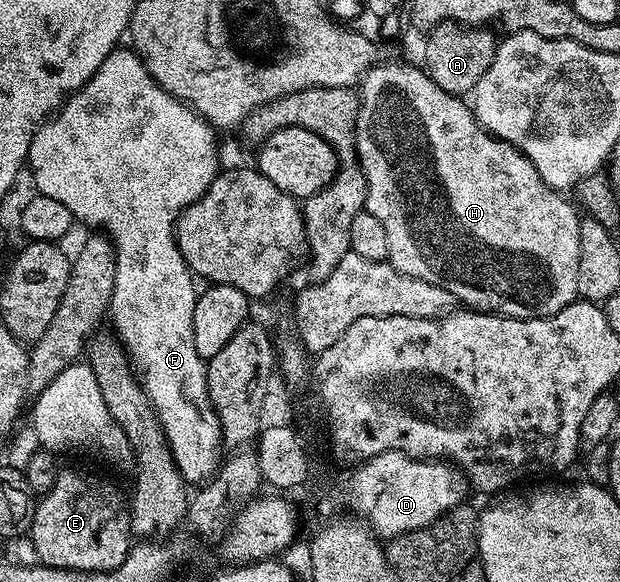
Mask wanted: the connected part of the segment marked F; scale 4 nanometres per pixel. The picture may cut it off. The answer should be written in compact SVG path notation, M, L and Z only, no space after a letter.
M116 49L101 61L97 73L85 84L80 91L75 91L66 96L62 107L51 116L45 123L40 123L35 131L35 136L31 142L31 148L27 154L29 171L31 167L31 179L35 182L34 190L45 197L53 197L53 201L61 201L65 209L69 209L72 220L84 223L87 229L102 229L107 238L111 240L111 245L115 249L115 288L111 294L111 306L109 308L109 321L115 328L114 334L131 361L132 368L138 378L139 384L143 386L143 392L149 397L153 409L159 418L159 424L163 427L163 432L167 438L167 444L171 450L173 461L181 473L181 477L189 485L203 485L214 476L221 466L221 460L225 455L225 444L223 441L223 430L221 421L215 412L215 406L211 403L211 398L207 392L207 364L197 353L197 345L193 345L193 309L197 298L196 276L190 267L187 266L185 257L179 251L179 243L175 239L175 222L179 219L179 214L193 201L197 201L209 189L209 185L215 180L216 175L221 170L219 164L219 147L215 144L216 128L212 127L206 119L182 103L177 97L173 97L147 71L142 59L135 54L134 50Z

